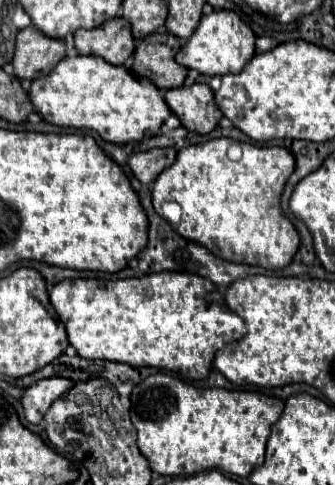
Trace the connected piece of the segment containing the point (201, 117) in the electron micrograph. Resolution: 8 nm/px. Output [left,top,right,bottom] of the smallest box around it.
[165,83,223,135]

